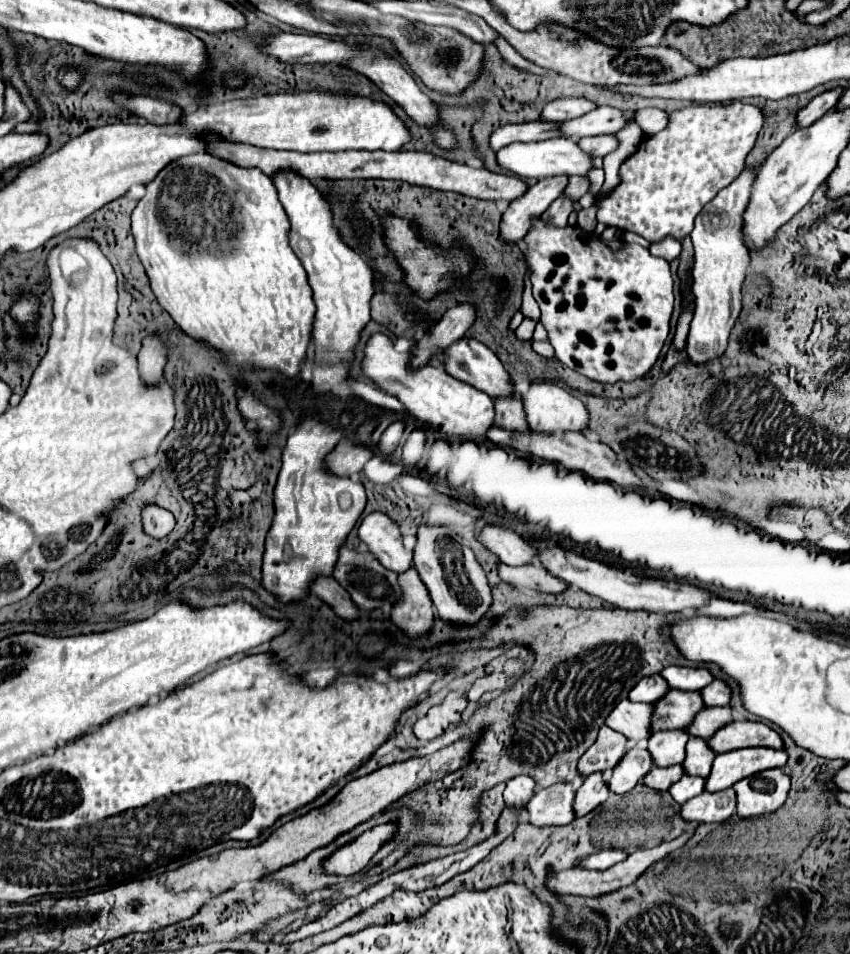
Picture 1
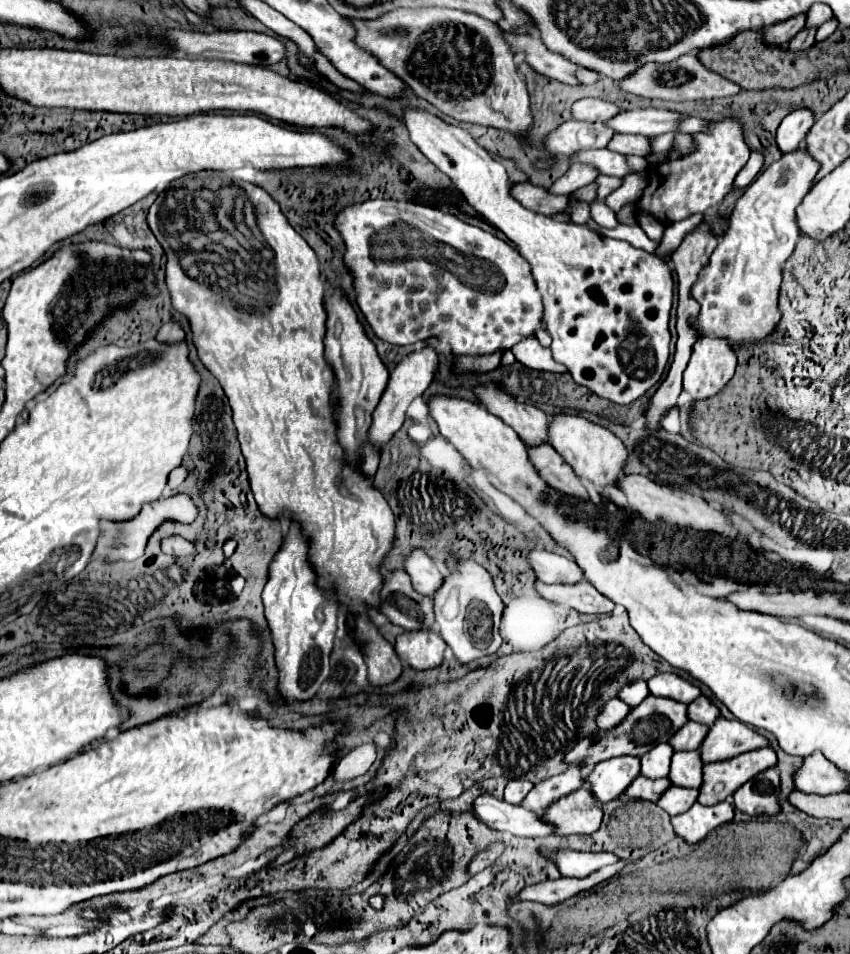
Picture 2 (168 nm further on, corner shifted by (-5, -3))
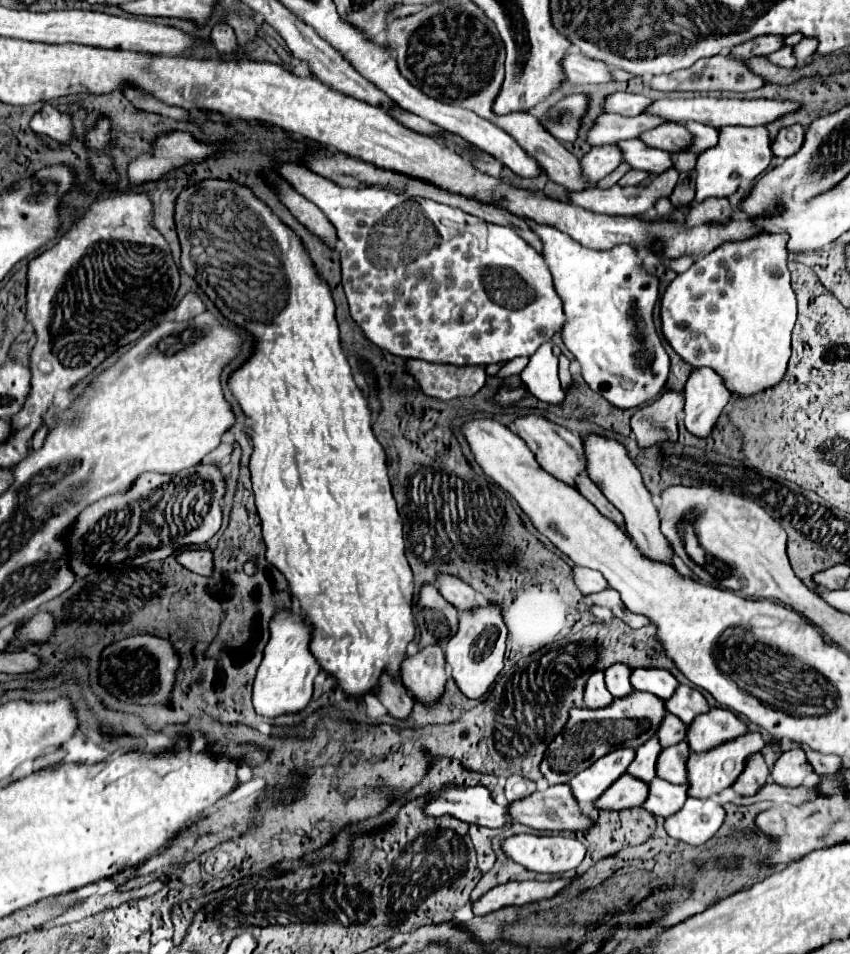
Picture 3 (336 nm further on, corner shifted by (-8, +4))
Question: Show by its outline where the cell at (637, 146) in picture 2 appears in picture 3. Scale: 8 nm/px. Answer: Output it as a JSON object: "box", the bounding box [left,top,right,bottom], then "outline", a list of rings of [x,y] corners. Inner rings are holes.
{"box":[641,123,693,153],"outline":[[[665,123],[665,125],[659,125],[651,131],[645,131],[641,135],[641,141],[645,141],[647,145],[651,145],[655,149],[679,153],[691,145],[693,135],[679,123]]]}

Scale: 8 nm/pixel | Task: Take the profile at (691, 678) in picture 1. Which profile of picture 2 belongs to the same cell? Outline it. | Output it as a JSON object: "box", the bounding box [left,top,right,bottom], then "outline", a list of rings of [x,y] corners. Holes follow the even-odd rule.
{"box":[648,674,702,704],"outline":[[[656,674],[656,678],[648,680],[648,688],[650,688],[650,694],[654,696],[672,698],[684,704],[694,702],[702,694],[700,686],[696,686],[690,680],[684,680],[678,674]]]}

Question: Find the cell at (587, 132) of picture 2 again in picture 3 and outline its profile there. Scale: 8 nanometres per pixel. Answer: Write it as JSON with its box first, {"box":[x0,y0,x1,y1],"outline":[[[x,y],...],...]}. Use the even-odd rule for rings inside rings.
{"box":[589,113,667,145],"outline":[[[603,113],[597,123],[589,129],[589,143],[591,145],[609,145],[609,143],[617,143],[623,139],[635,139],[641,133],[659,127],[667,123],[665,119],[661,119],[659,115],[651,115],[651,113],[641,113],[637,117],[623,117],[617,113]]]}

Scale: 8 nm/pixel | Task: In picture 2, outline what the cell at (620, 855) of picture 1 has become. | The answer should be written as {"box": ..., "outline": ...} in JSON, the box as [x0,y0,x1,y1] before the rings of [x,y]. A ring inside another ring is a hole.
{"box":[548,850,620,878],"outline":[[[556,850],[548,854],[562,876],[574,876],[574,878],[586,878],[594,870],[600,870],[602,866],[616,864],[620,858],[612,852],[574,852],[574,850]]]}

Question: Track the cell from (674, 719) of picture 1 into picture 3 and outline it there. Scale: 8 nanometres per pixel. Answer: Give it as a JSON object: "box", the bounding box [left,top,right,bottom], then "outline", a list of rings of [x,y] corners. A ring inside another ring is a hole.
{"box":[539,691,667,785],"outline":[[[631,691],[627,697],[613,699],[613,703],[603,709],[575,707],[569,711],[569,721],[561,731],[561,739],[553,739],[547,745],[539,771],[549,785],[567,783],[579,771],[587,769],[591,763],[595,763],[599,757],[607,755],[613,749],[641,747],[647,739],[655,735],[665,713],[667,713],[665,701],[655,699],[655,695],[641,693],[641,691]]]}

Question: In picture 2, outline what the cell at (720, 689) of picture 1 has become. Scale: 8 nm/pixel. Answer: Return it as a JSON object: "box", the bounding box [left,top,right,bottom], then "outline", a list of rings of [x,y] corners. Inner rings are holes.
{"box":[688,696,720,726],"outline":[[[700,696],[700,698],[696,698],[696,702],[688,704],[688,718],[710,726],[720,718],[720,710],[708,696]]]}

